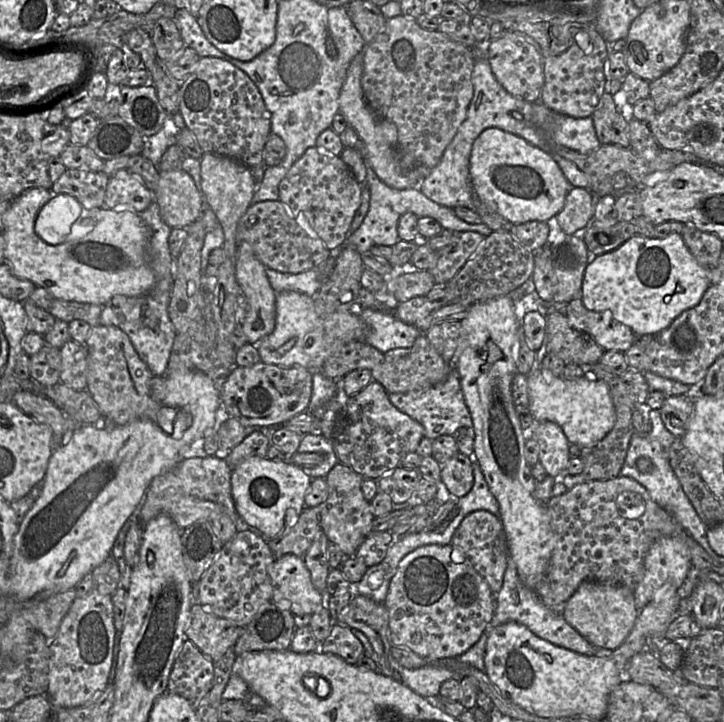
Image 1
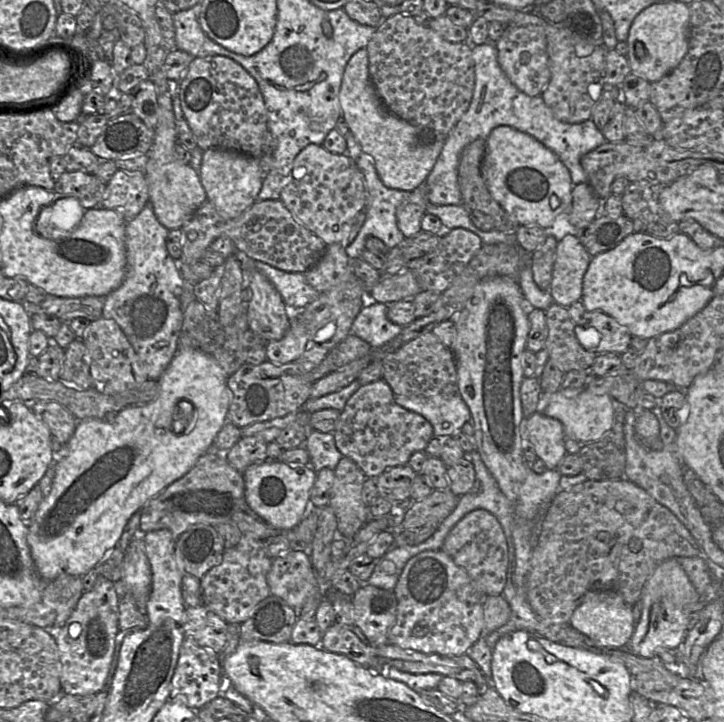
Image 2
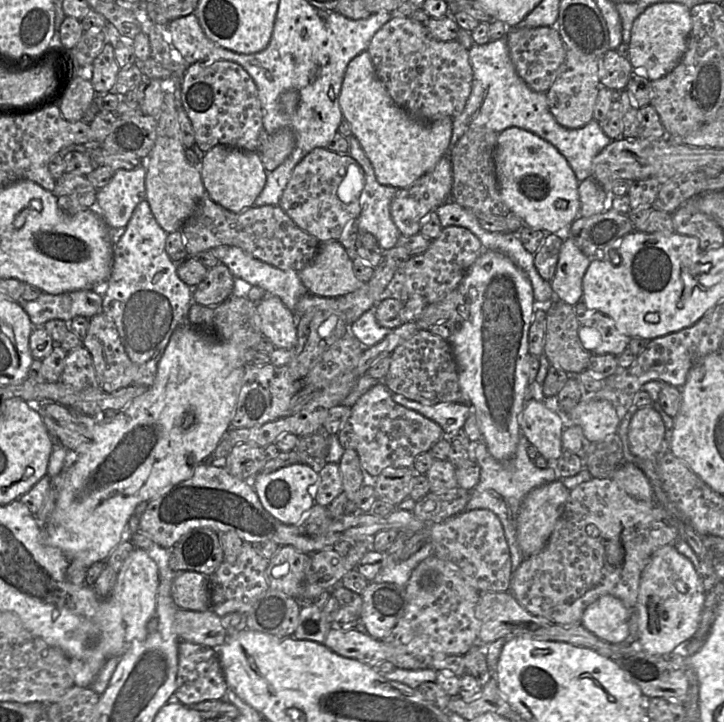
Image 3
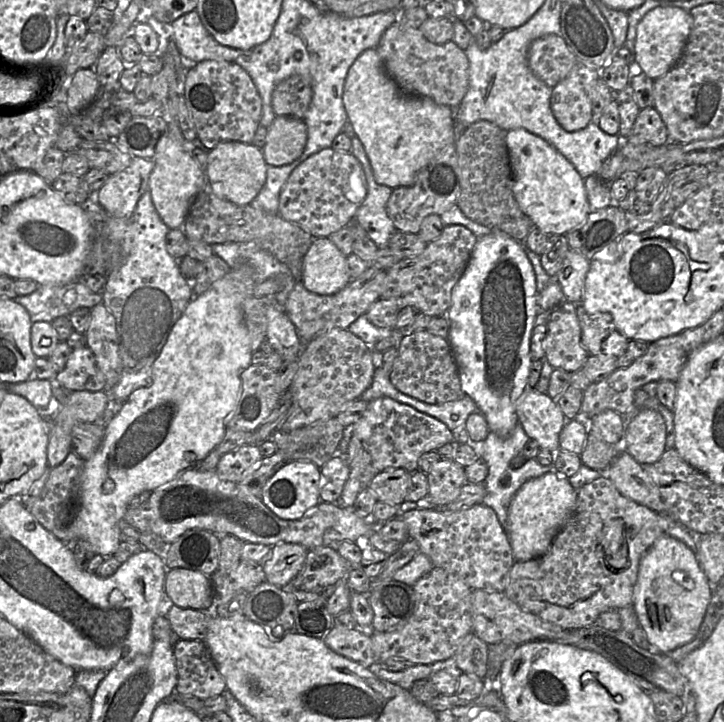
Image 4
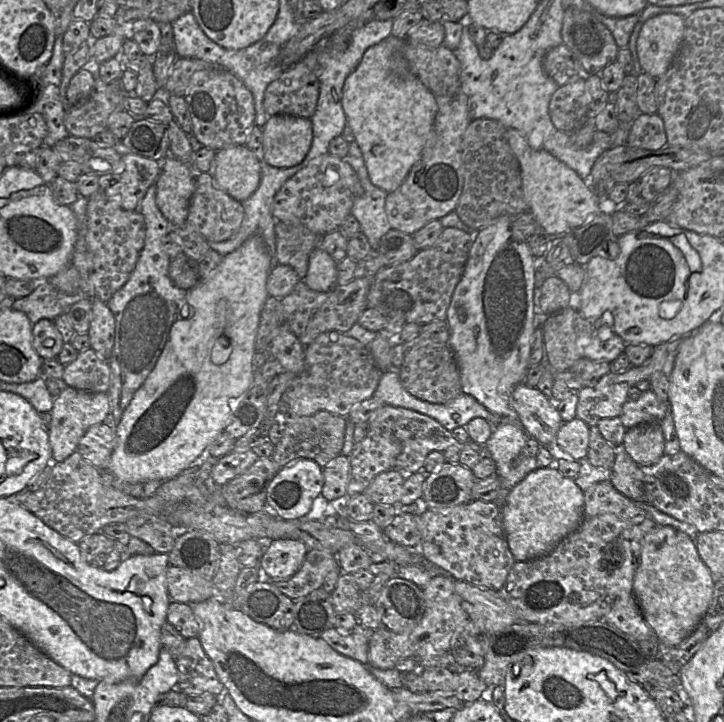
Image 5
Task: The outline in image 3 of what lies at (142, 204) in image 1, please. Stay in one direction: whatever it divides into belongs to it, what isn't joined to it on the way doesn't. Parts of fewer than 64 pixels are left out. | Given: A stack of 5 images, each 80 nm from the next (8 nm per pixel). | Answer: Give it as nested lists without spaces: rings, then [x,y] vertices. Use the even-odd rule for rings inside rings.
[[[146,159],[133,170],[117,170],[110,182],[97,191],[96,209],[101,214],[108,228],[123,230],[130,221],[137,205],[146,199]]]

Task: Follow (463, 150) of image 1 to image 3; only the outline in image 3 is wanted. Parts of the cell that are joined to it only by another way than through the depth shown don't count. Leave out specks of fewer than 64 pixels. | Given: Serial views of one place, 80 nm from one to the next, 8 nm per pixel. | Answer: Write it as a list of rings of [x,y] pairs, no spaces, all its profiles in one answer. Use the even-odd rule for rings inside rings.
[[[506,37],[484,45],[474,43],[468,52],[473,70],[472,90],[463,112],[453,118],[450,146],[453,147],[466,132],[474,128],[484,127],[500,133],[507,128],[517,127],[552,144],[565,157],[579,182],[592,177],[593,159],[613,141],[603,132],[600,123],[592,119],[578,129],[560,125],[549,109],[546,92],[532,90],[516,72]]]

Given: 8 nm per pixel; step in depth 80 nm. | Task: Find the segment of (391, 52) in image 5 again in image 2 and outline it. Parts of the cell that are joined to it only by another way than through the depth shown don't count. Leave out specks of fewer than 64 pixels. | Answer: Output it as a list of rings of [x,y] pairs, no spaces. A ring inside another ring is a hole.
[[[365,48],[358,50],[347,63],[339,92],[342,117],[371,159],[381,182],[390,189],[413,191],[425,182],[446,140],[427,139],[420,129],[391,113],[371,83],[368,63]]]

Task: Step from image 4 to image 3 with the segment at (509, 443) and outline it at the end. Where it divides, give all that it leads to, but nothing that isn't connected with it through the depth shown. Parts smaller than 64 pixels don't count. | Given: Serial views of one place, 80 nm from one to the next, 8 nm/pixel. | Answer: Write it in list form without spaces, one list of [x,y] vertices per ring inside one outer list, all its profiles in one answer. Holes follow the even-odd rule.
[[[520,429],[520,439],[515,454],[509,459],[495,459],[488,451],[483,439],[475,442],[471,449],[472,457],[480,466],[480,479],[474,489],[471,490],[471,496],[465,510],[488,509],[498,516],[503,526],[510,551],[512,573],[525,559],[516,541],[516,522],[523,500],[534,488],[559,479],[554,465],[550,465],[545,469],[540,469],[535,466],[534,461],[527,455],[528,445],[529,441],[521,433]]]

